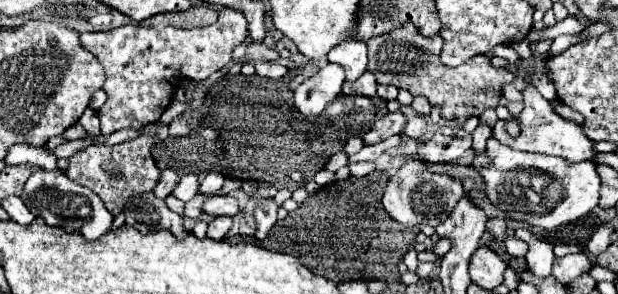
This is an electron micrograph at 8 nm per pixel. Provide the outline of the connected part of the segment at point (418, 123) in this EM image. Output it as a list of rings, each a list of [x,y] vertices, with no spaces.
[[[420,115],[412,117],[412,119],[406,123],[406,127],[404,127],[406,137],[410,137],[410,139],[418,139],[418,137],[422,137],[422,135],[426,133],[426,123],[428,123],[426,117],[420,117]]]

